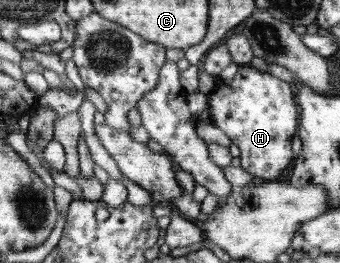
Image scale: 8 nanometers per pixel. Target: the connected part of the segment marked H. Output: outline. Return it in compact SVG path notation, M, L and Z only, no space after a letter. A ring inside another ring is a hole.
M238 65L233 80L229 84L224 81L224 84L217 90L214 89L207 98L211 108L211 122L238 147L241 168L267 182L285 179L283 172L293 165L296 158L291 149L291 138L298 132L300 119L300 108L295 101L295 86L251 65Z

